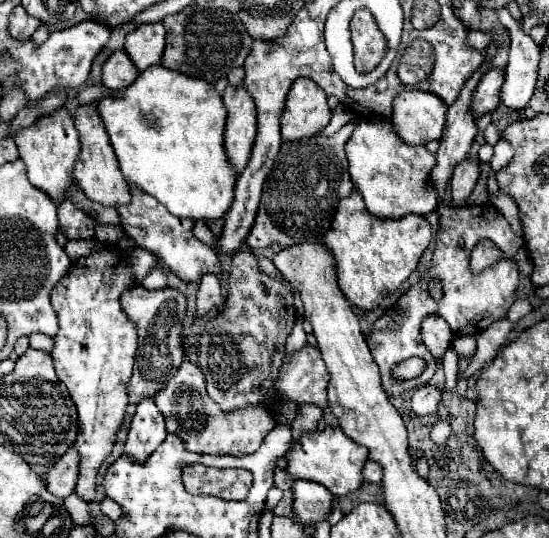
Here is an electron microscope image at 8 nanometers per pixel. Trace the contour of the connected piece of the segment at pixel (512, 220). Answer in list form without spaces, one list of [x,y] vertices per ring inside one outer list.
[[[498,193],[496,197],[490,197],[490,201],[492,201],[492,203],[496,205],[496,209],[506,217],[506,221],[508,221],[510,227],[512,227],[512,231],[514,231],[516,235],[520,235],[520,233],[522,233],[522,225],[520,225],[520,219],[518,219],[518,207],[516,207],[516,203],[510,201],[508,195],[504,195],[504,193]]]

